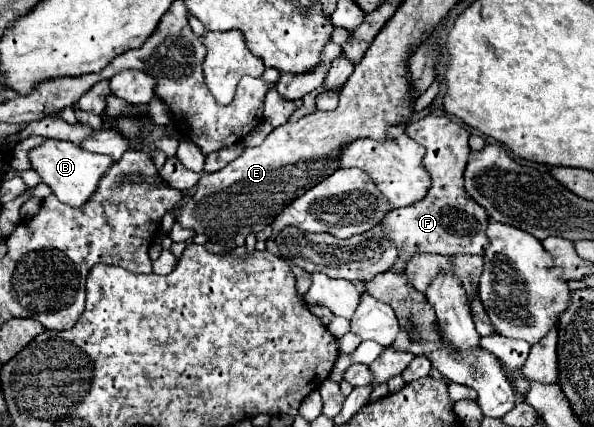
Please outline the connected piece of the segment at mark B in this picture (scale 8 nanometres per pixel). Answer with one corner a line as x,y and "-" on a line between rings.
48,139
42,145
30,149
28,159
30,159
32,169
40,175
42,183
46,183
62,203
68,203
74,207
84,205
92,197
92,193
98,187
98,181
102,179
106,169
114,163
112,157
90,153
90,151
80,149
76,143
54,141
54,139

